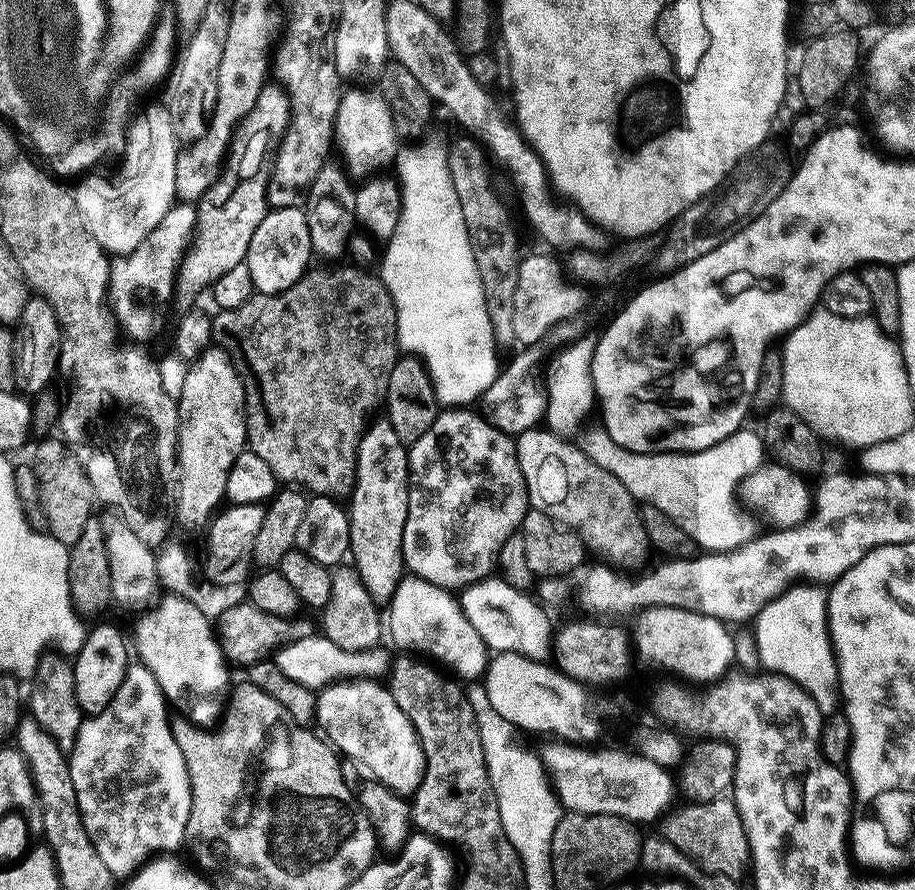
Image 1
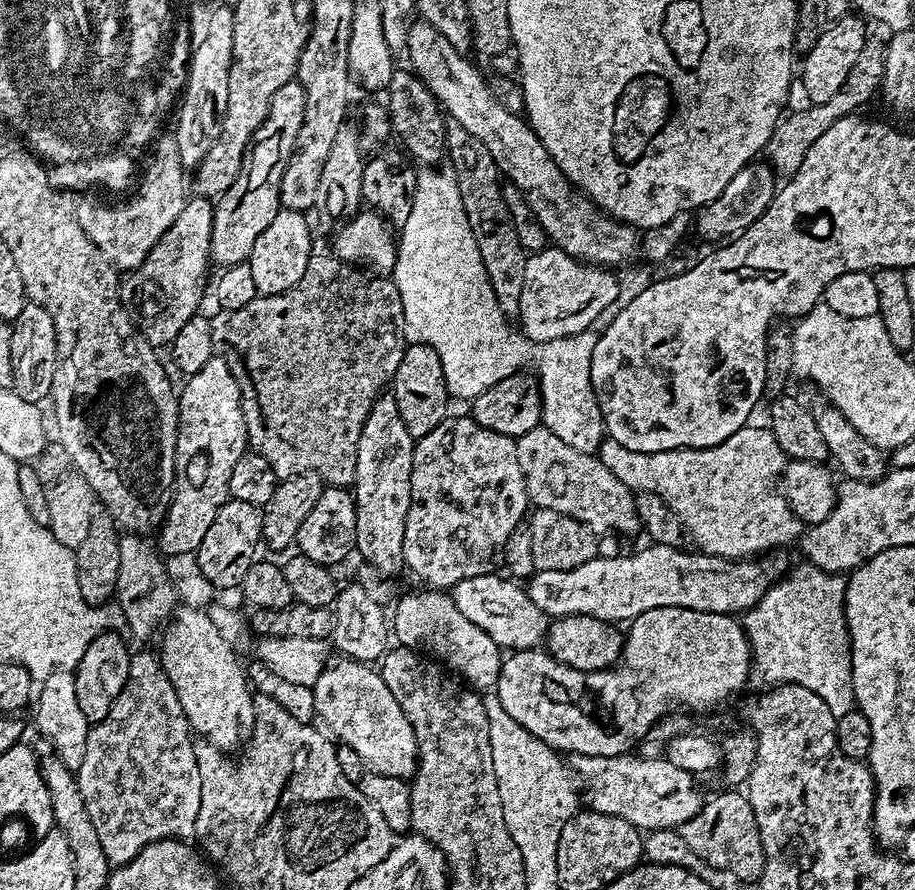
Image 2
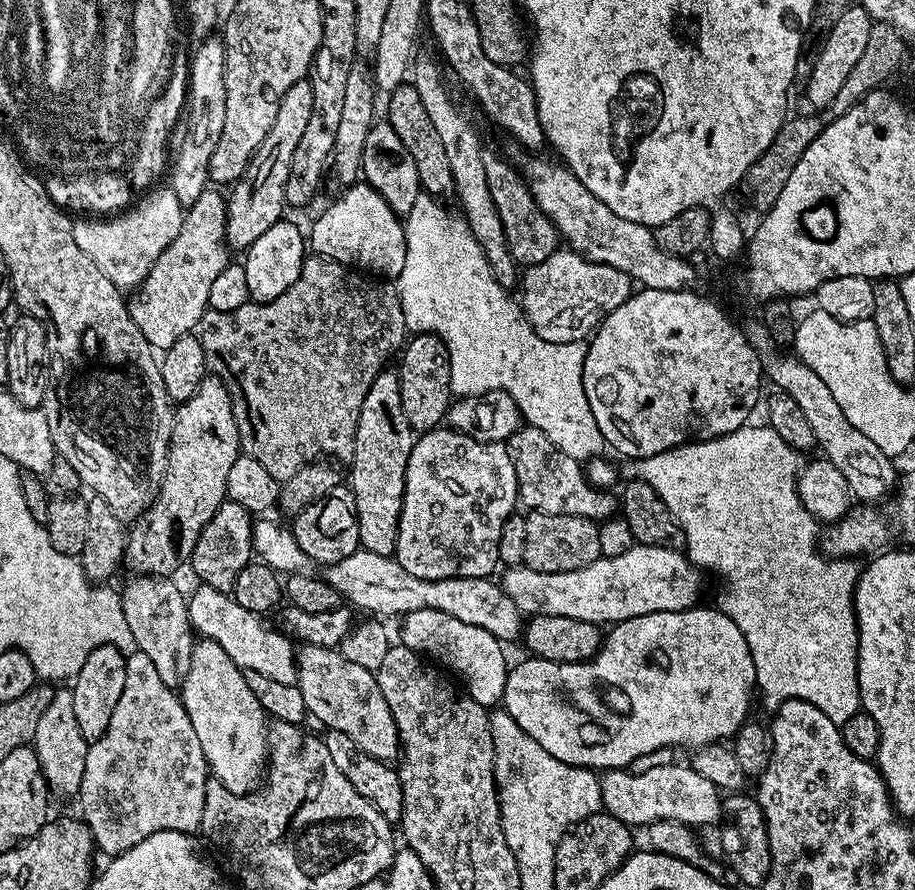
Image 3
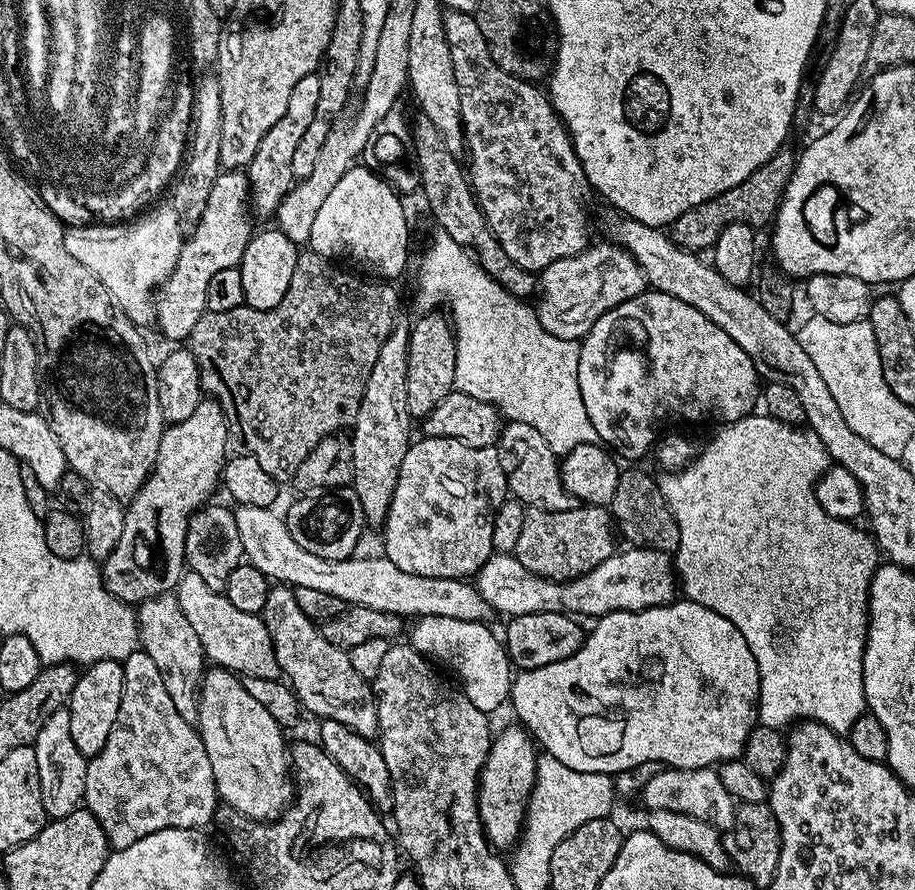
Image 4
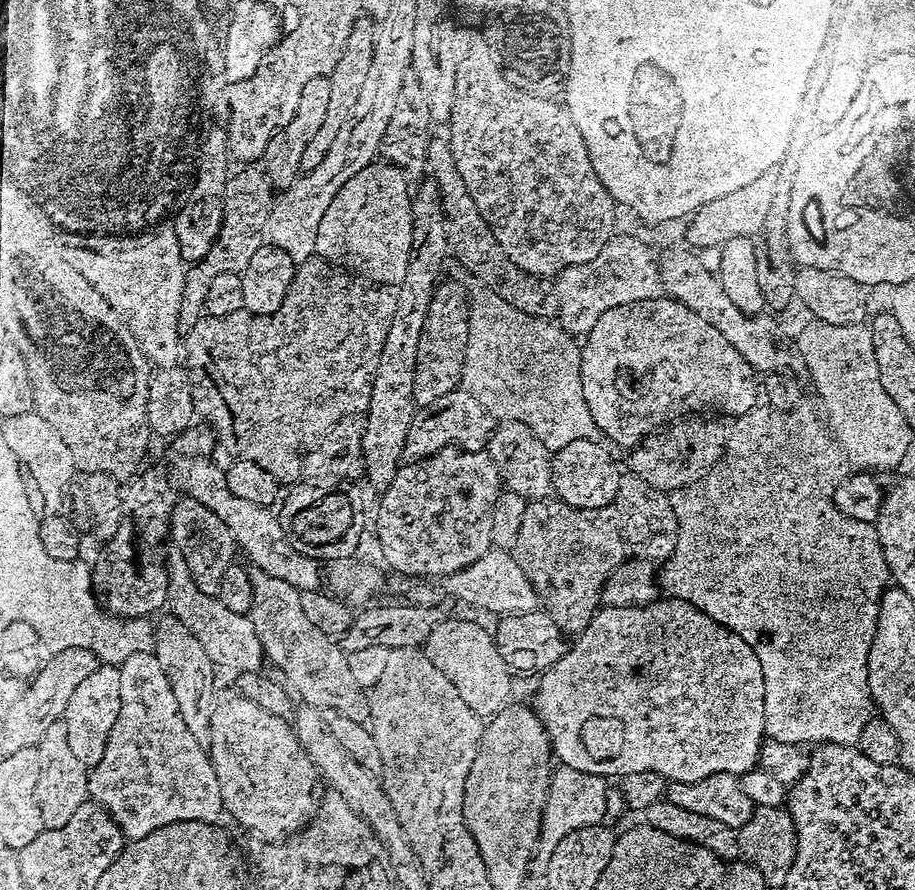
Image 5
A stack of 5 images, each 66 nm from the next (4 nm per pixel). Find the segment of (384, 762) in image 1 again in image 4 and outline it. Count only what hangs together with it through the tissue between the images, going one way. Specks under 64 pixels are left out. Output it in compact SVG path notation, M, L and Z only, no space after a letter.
M288 586L271 587L262 619L272 634L280 671L300 699L303 711L313 712L320 720L342 722L342 726L350 726L350 730L363 736L375 737L380 731L380 723L371 683L350 666L347 651L326 642L319 627L298 610L295 591Z

